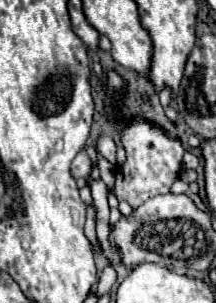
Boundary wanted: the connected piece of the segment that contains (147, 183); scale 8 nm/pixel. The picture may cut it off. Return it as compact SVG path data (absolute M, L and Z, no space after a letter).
M133 119L123 129L123 147L127 151L127 161L115 169L117 199L123 199L133 209L137 209L147 199L171 191L173 181L179 177L181 159L185 155L185 149L179 139L169 139L161 129L153 127L151 123Z

